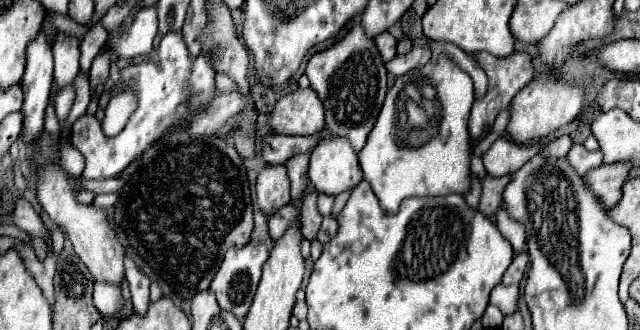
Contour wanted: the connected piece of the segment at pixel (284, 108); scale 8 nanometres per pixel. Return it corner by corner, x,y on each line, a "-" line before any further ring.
312,87
296,89
278,99
268,125
280,135
314,135
324,129
324,109

